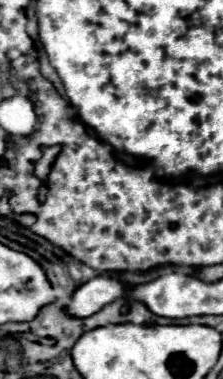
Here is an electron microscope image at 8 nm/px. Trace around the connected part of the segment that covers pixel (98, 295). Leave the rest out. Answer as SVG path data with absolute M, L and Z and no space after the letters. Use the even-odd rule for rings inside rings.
M95 276L89 282L75 288L65 310L73 318L87 318L99 312L105 304L121 298L123 294L125 294L125 286L119 280L107 276Z

